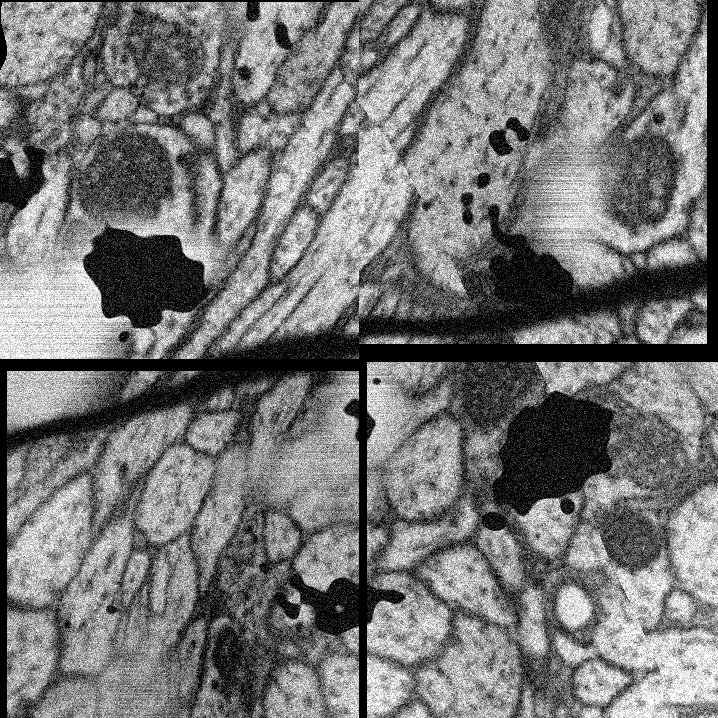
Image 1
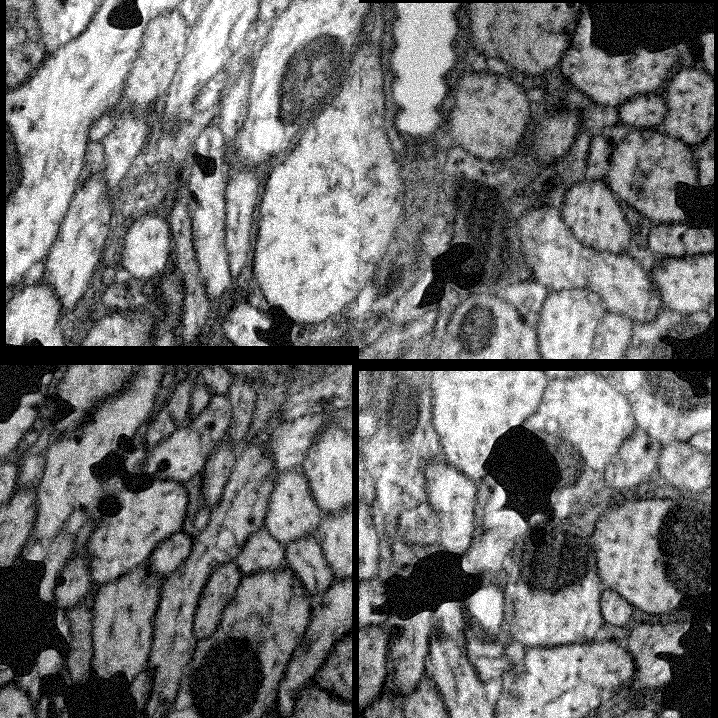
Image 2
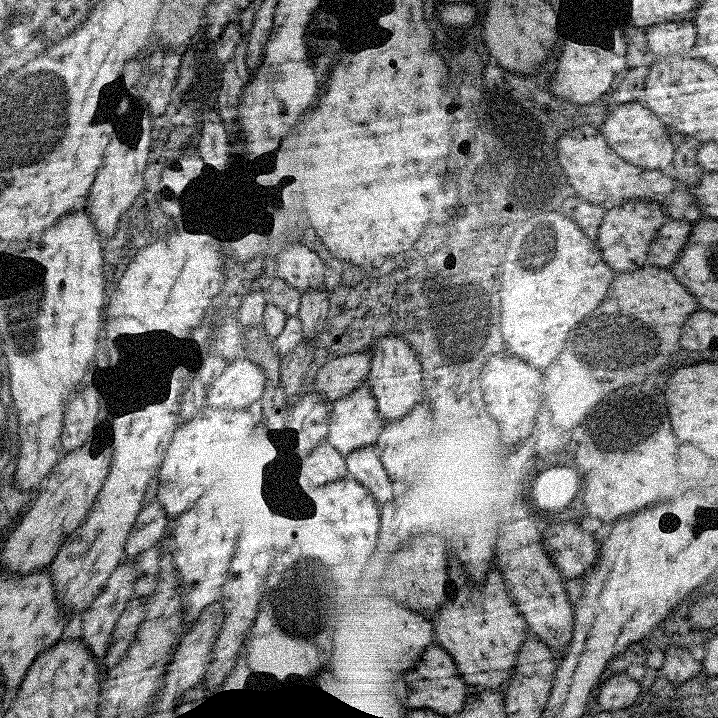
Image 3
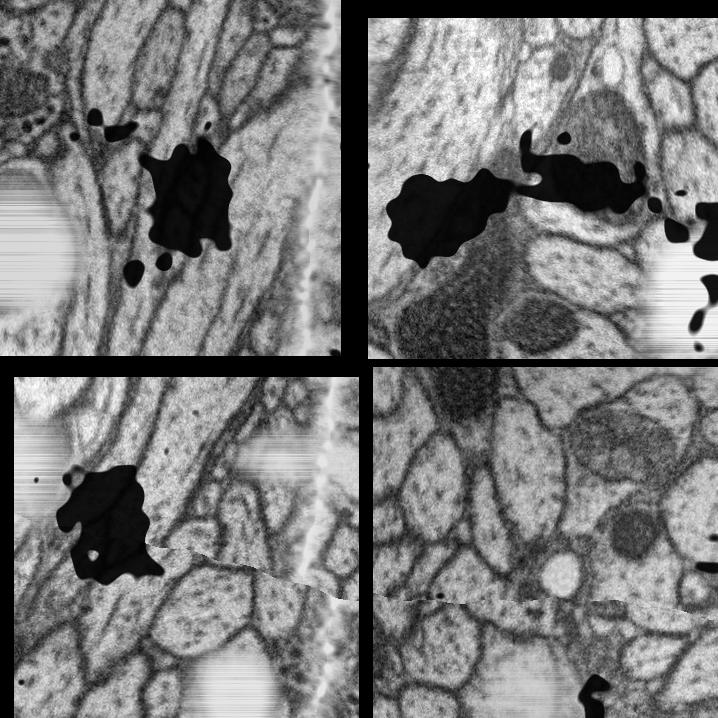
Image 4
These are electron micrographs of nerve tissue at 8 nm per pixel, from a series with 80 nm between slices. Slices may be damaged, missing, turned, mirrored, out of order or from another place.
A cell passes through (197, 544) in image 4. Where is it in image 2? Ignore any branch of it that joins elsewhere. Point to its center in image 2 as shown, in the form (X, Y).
(184, 453)

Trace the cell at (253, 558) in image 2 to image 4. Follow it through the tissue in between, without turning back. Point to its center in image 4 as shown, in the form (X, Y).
(348, 549)

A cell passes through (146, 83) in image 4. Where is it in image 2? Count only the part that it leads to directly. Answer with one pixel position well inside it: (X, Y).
(164, 40)

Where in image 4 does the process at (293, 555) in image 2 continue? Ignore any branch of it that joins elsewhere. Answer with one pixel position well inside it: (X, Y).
(384, 523)

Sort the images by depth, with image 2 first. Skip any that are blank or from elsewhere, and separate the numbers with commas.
2, 3, 1, 4

